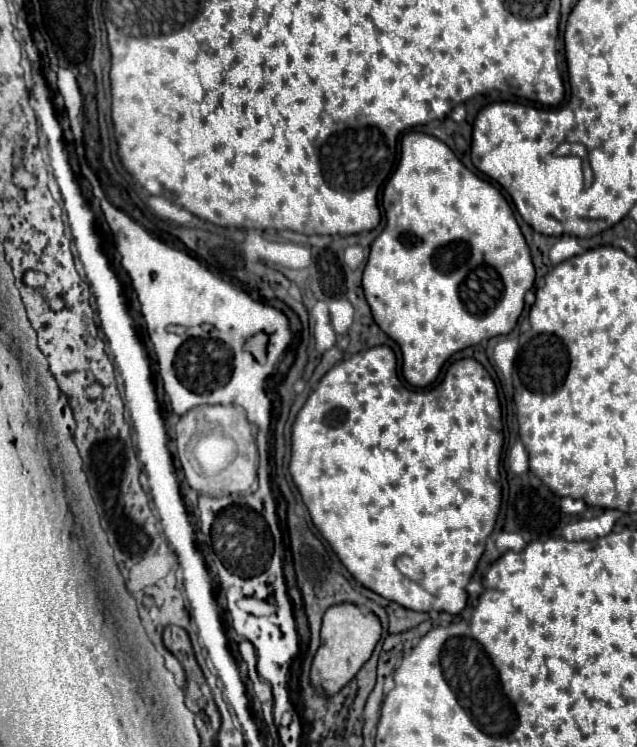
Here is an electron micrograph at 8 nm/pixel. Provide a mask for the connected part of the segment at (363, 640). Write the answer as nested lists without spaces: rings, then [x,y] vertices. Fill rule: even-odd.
[[[351,602],[331,606],[323,616],[321,646],[311,666],[311,682],[315,686],[321,686],[325,694],[335,694],[371,658],[379,638],[381,638],[381,622],[373,612],[363,612],[357,604]]]

